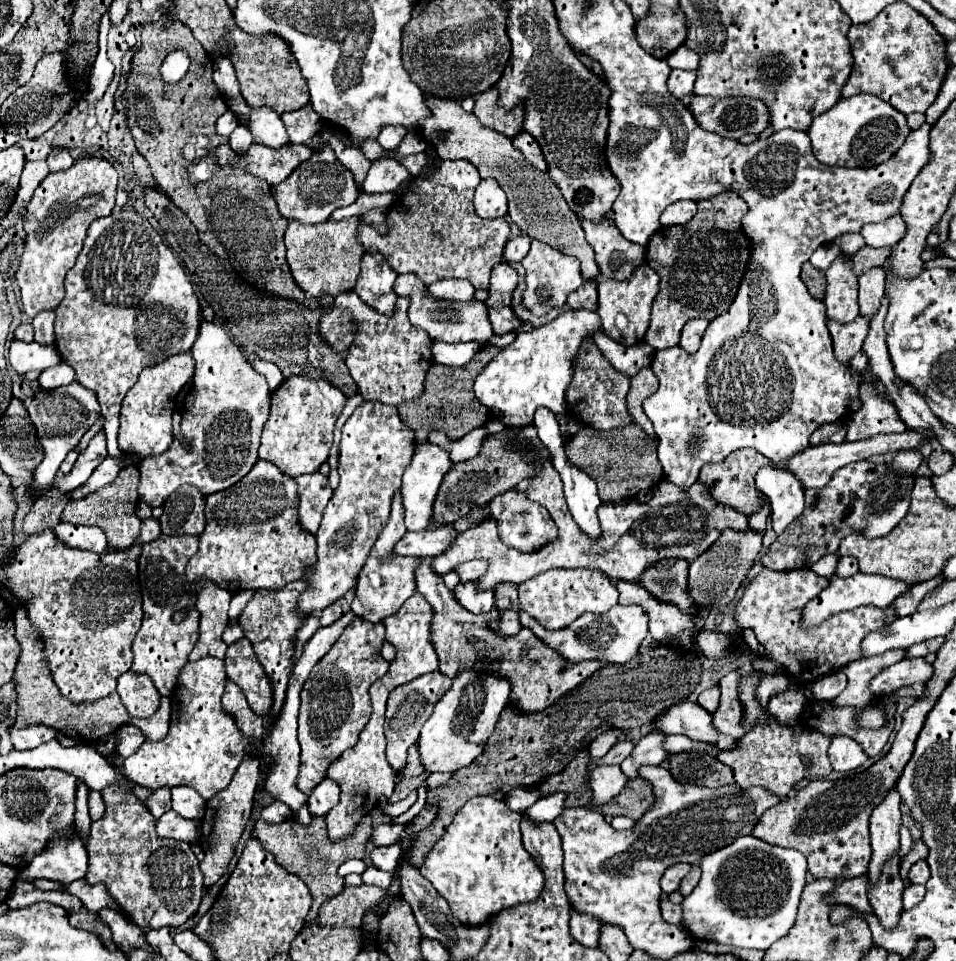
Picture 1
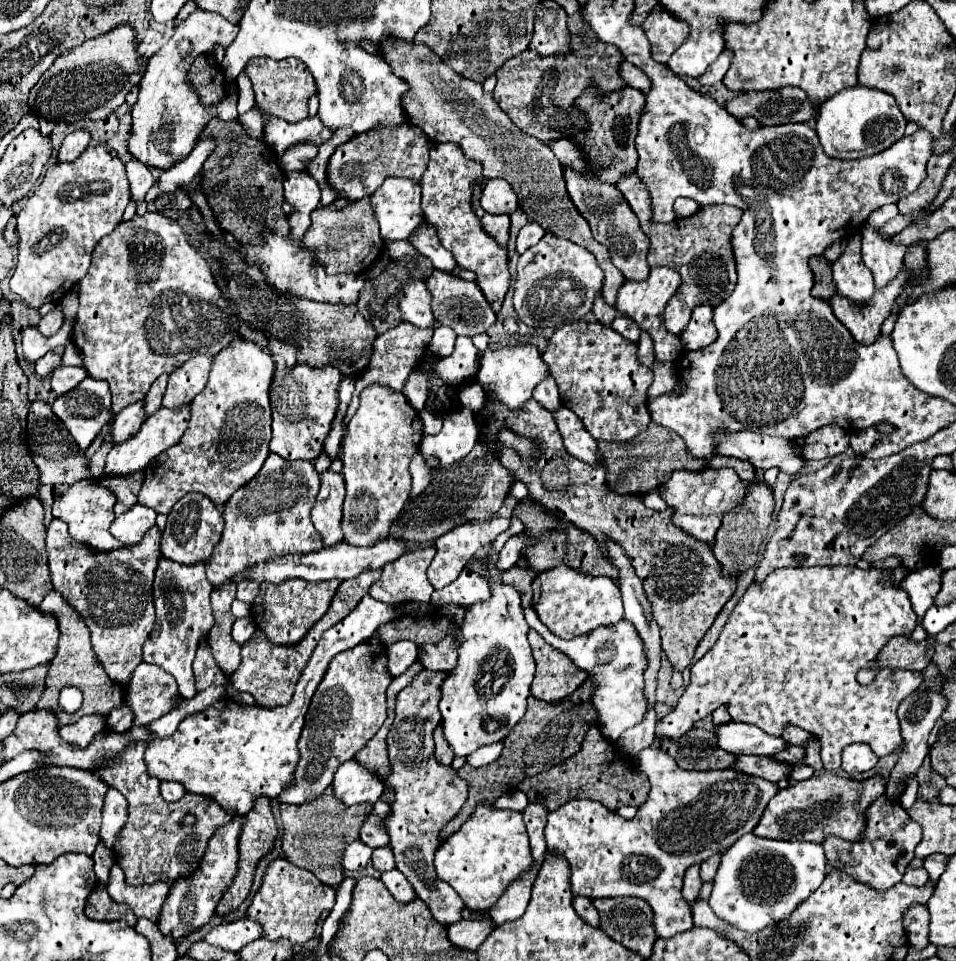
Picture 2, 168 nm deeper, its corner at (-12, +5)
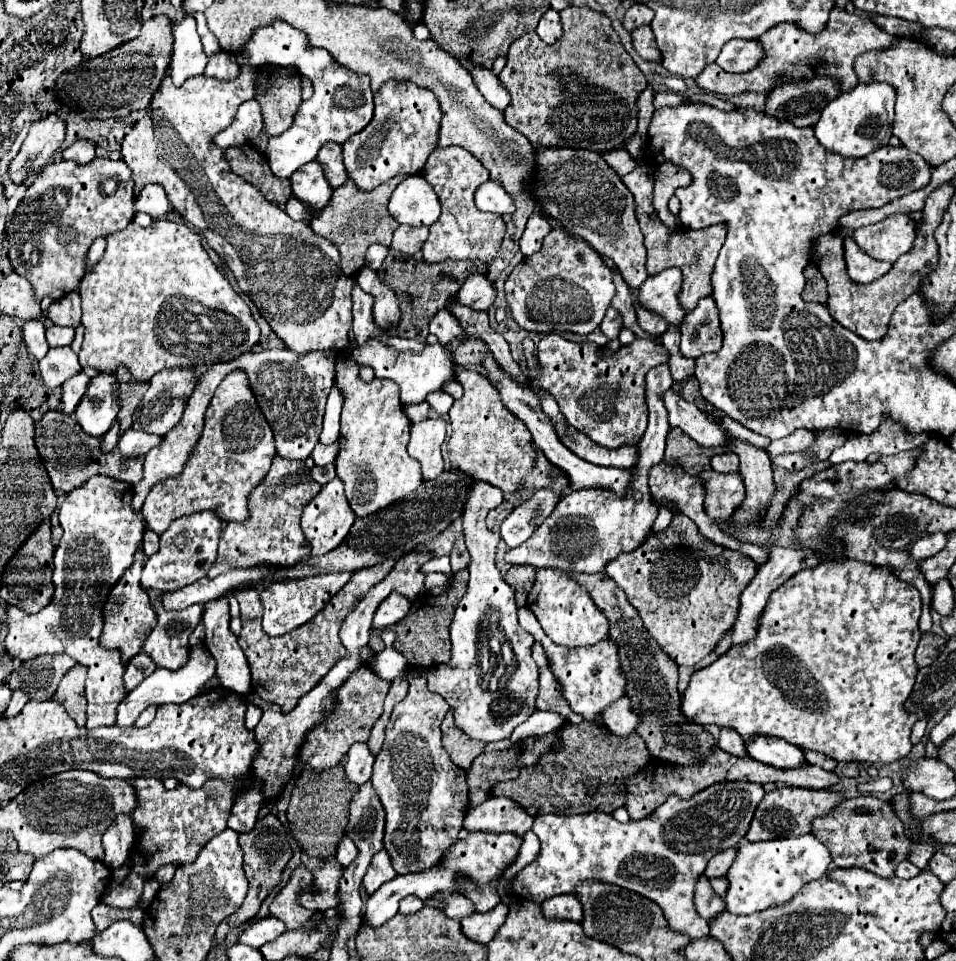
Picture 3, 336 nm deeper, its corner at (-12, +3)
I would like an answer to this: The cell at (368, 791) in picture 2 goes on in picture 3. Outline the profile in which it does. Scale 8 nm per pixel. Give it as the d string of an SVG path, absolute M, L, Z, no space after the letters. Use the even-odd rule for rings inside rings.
M354 743L346 753L346 765L344 765L348 779L356 785L366 783L372 775L372 763L374 755L370 753L368 743Z

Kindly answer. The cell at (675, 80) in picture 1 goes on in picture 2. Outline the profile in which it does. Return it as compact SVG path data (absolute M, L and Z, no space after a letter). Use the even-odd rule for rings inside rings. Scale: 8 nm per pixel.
M724 49L724 51L720 53L718 61L714 61L714 63L698 77L698 83L708 87L708 85L714 85L714 83L722 81L724 75L726 75L726 71L728 71L728 65L730 65L730 51Z

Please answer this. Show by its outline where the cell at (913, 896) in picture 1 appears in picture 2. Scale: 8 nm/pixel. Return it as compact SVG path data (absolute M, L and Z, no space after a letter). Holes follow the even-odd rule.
M906 869L902 881L904 881L906 885L912 885L912 887L924 887L924 885L930 883L926 869Z

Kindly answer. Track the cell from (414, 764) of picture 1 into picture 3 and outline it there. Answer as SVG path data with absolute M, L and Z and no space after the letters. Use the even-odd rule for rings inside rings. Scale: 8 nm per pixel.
M452 709L446 713L446 717L442 721L442 743L444 743L446 751L450 753L450 759L462 769L468 769L472 765L472 761L480 753L484 753L484 745L486 745L482 741L470 739L462 729L456 727Z

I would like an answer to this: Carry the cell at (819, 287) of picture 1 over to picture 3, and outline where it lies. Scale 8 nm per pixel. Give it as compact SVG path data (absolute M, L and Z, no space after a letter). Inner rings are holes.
M808 265L804 269L804 277L806 277L806 287L802 291L802 299L806 301L818 301L818 303L826 303L828 293L826 293L826 281L822 277L822 273L818 271L818 267Z

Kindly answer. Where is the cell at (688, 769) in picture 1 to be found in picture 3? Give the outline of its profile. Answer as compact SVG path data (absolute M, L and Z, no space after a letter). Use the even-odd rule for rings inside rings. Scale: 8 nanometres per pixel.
M572 573L580 585L584 585L596 603L596 607L608 617L610 629L608 639L618 645L620 671L626 675L626 697L632 701L632 711L642 717L636 733L646 741L652 757L690 765L706 753L710 753L714 739L702 737L702 727L690 723L682 713L682 695L678 693L678 665L660 649L660 645L650 637L638 611L628 603L624 591L604 573L598 575L578 575Z

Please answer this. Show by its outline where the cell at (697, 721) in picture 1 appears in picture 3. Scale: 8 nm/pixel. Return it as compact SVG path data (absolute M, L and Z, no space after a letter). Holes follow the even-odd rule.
M762 735L746 743L746 749L752 759L772 765L776 769L798 769L808 763L802 749L786 743L784 739L770 739Z

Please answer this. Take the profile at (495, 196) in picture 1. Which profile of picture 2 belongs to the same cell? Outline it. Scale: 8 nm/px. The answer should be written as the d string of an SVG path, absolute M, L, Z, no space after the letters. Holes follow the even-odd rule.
M490 179L484 185L480 205L484 211L492 215L502 215L502 213L514 213L518 209L518 197L512 191L510 183L504 179Z

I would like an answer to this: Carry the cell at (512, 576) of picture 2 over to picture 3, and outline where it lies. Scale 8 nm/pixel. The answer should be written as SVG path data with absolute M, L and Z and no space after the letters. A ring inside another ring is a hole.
M514 565L506 575L506 583L514 589L516 593L516 605L518 607L524 607L526 605L526 597L532 589L532 583L534 583L534 567L530 565Z

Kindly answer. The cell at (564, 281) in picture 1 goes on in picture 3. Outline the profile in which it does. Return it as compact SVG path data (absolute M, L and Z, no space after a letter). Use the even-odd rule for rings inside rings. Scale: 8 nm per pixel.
M552 229L550 235L544 239L544 245L538 253L524 257L514 271L506 279L506 299L516 323L534 333L562 333L570 331L576 335L590 335L604 319L606 309L614 297L614 283L612 283L612 269L604 265L604 259L598 251L594 251L584 239L574 237L562 229Z

